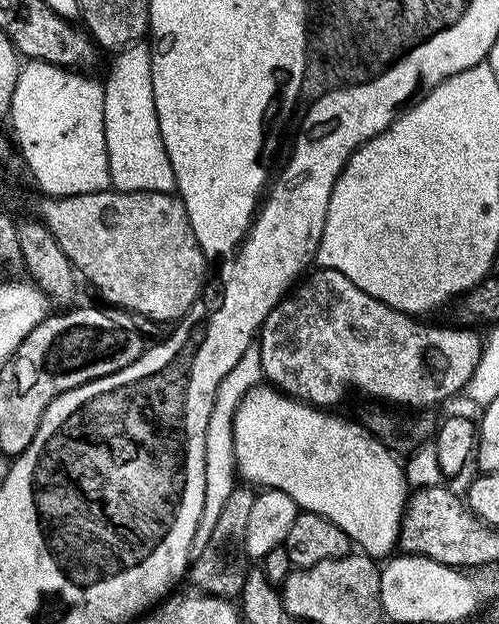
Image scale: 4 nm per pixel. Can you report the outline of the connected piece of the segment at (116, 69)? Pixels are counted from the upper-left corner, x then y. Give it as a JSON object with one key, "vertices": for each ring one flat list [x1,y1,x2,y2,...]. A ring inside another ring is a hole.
{"vertices":[[145,41,123,47,113,55,110,75,104,78,104,136,107,138,107,156,111,183,119,191,143,190,144,192,171,193,175,189,172,164,160,136,160,120,156,120,156,104,152,96,152,56]]}

